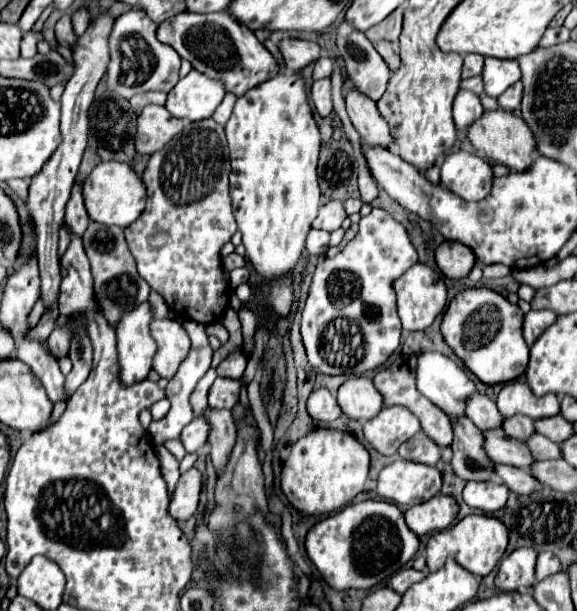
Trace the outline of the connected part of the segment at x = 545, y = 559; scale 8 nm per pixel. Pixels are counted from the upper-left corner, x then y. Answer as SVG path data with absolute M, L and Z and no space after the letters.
M539 552L539 560L535 564L535 578L536 582L561 572L561 562L553 552Z

